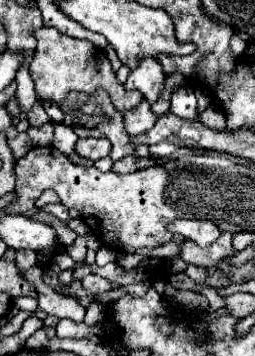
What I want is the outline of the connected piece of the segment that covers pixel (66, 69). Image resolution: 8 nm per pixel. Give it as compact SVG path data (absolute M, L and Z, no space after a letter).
M43 26L35 31L37 47L31 62L31 78L35 82L35 92L43 98L49 98L53 102L61 102L69 92L95 92L97 88L103 88L119 112L127 112L129 108L137 106L141 102L141 92L127 92L123 84L117 82L115 72L107 64L101 50L97 50L87 40L77 40L71 36L65 36L57 32L56 28Z

